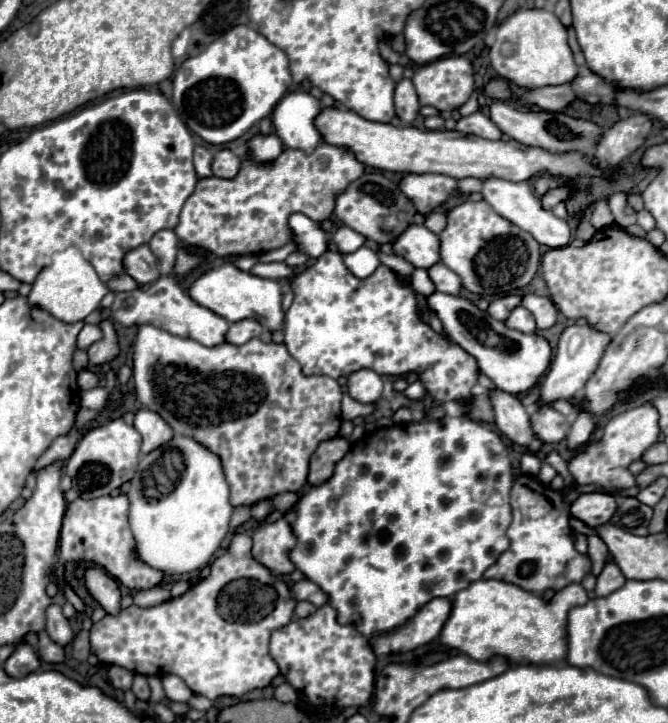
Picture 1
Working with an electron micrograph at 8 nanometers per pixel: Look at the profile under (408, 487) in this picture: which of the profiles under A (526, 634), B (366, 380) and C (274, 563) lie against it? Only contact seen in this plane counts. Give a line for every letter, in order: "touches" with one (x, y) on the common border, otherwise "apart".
A: touches (466, 586)
B: apart
C: touches (291, 547)

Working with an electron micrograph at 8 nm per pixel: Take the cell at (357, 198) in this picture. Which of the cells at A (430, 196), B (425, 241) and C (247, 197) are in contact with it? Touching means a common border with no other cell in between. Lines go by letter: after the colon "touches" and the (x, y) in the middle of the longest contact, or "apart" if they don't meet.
A: touches (407, 197)
B: touches (400, 232)
C: touches (343, 190)

